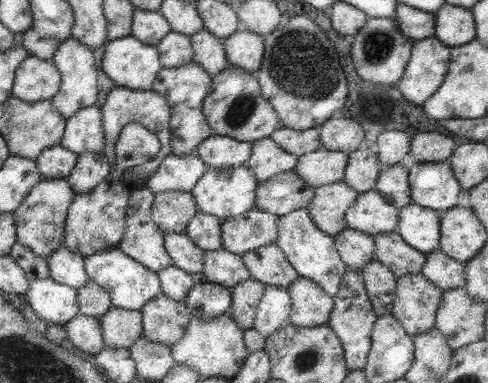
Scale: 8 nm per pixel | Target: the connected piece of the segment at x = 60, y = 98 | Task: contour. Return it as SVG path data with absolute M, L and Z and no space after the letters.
M70 37L59 44L51 61L60 73L59 89L50 98L57 114L61 115L63 119L67 119L82 108L92 107L93 103L97 101L97 83L95 82L97 69L92 51L83 43L77 43L77 40Z

